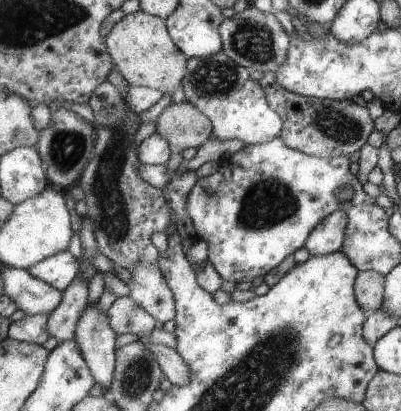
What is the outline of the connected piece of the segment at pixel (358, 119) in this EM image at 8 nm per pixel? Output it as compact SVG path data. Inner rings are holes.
M276 71L265 72L260 82L265 88L269 103L284 119L285 125L280 135L288 146L301 150L303 153L320 158L350 158L354 152L364 148L370 134L376 131L373 115L368 108L350 99L302 96L282 86L277 79Z

